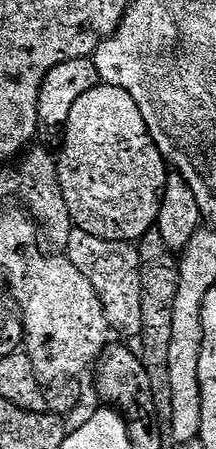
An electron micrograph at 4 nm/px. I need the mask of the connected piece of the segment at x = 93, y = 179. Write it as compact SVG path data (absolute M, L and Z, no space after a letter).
M109 85L93 87L88 89L88 93L84 93L84 97L80 97L80 101L76 101L76 105L72 105L72 113L66 122L64 134L66 134L66 140L62 143L62 155L60 151L57 156L58 172L60 173L60 189L64 189L64 201L68 201L68 213L72 217L75 228L84 233L92 233L92 237L104 237L104 241L134 243L144 238L150 230L156 227L158 221L160 201L164 197L168 178L168 164L162 158L156 141L152 141L152 137L148 133L148 125L144 121L144 113L140 113L140 105L136 105L136 101L132 101L132 97L119 87Z

